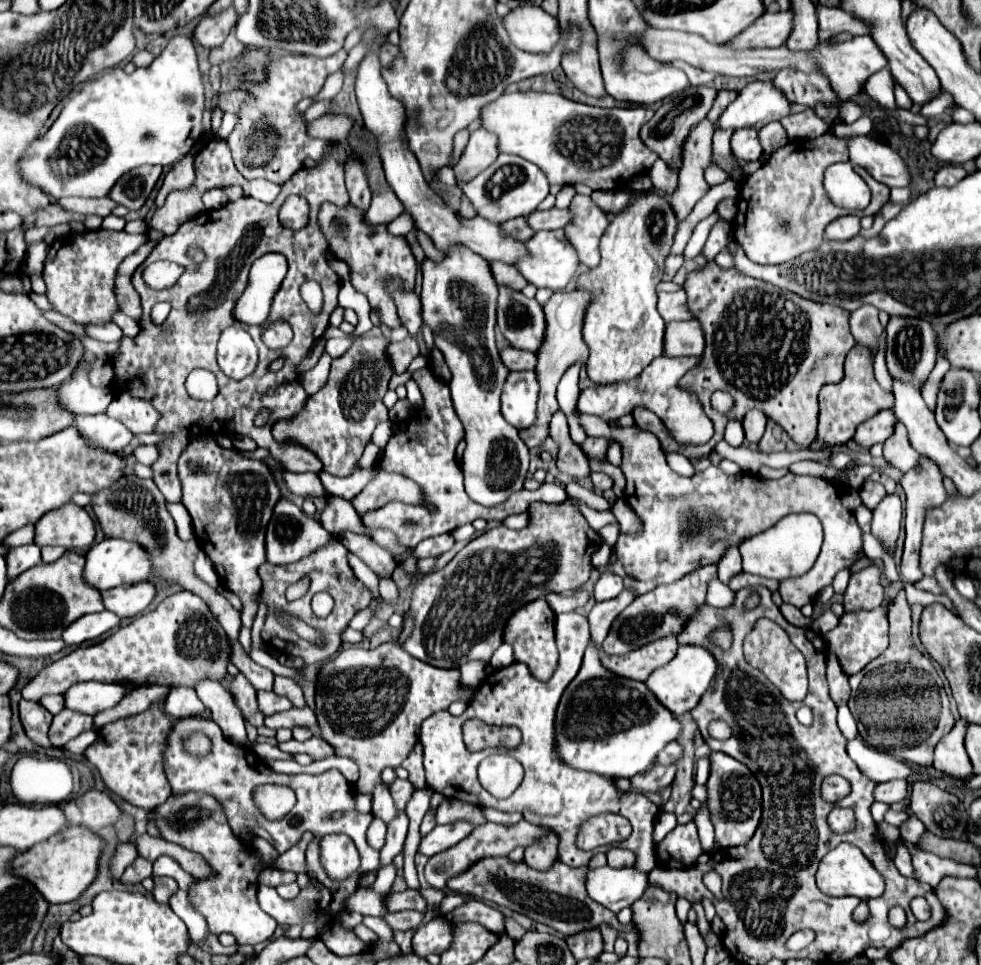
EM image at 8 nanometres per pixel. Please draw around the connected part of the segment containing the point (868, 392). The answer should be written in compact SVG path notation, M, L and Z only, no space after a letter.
M856 344L848 352L848 362L844 370L844 378L838 384L826 384L818 394L820 404L820 428L818 438L814 442L814 452L820 452L828 446L842 446L854 438L856 428L868 418L876 416L880 410L890 408L894 404L892 392L884 390L872 370L872 350L868 346Z

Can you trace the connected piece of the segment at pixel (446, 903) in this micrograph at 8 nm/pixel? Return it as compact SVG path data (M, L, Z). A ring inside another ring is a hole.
M448 894L448 896L444 896L444 900L440 904L440 914L442 916L450 914L456 906L460 906L460 902L464 902L464 896L460 896L460 894Z

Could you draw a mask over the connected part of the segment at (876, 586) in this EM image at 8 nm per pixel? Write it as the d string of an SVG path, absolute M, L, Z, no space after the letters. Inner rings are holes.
M868 566L852 574L850 584L844 592L844 610L856 610L856 606L866 606L872 600L880 600L880 568Z

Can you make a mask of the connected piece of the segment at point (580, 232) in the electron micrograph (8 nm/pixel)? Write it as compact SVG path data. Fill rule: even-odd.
M580 194L574 196L570 208L576 218L564 228L568 232L568 240L572 242L572 246L576 246L580 262L586 268L596 268L600 264L600 238L604 236L608 226L606 214L592 202L590 196Z

